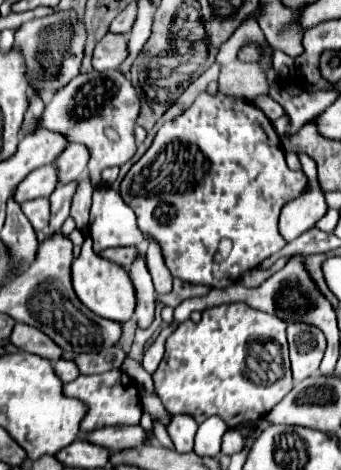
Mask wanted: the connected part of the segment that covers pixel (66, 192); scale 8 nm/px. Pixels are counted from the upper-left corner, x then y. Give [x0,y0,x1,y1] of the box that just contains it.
[48,182,76,234]

